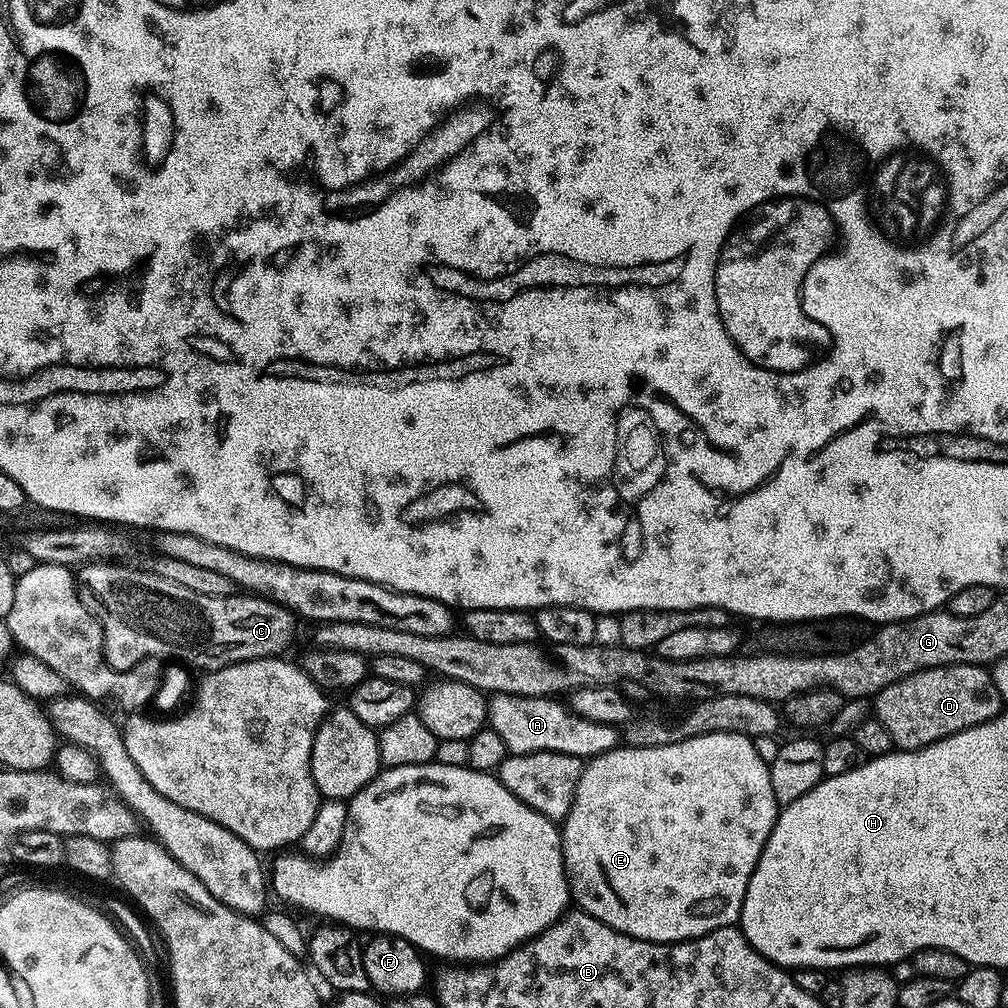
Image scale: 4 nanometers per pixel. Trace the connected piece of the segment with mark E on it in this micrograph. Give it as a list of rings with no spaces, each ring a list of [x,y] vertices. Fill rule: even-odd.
[[[715,732],[691,736],[689,740],[674,742],[670,746],[611,748],[609,752],[593,756],[585,763],[574,790],[574,800],[560,828],[564,872],[568,875],[571,899],[579,911],[589,912],[594,918],[606,922],[606,926],[627,936],[659,944],[678,944],[682,940],[695,940],[697,936],[705,936],[707,932],[719,928],[731,928],[740,919],[750,874],[754,874],[754,866],[758,866],[758,858],[770,838],[770,830],[774,830],[777,815],[778,805],[774,798],[774,786],[770,786],[770,770],[768,764],[758,758],[751,736]]]

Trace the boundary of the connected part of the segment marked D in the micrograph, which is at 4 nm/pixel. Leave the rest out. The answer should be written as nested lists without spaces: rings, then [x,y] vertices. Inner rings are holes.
[[[979,664],[927,668],[886,686],[874,697],[874,718],[886,728],[893,745],[905,752],[925,748],[950,734],[978,726],[1001,710],[1002,701],[989,669]]]

